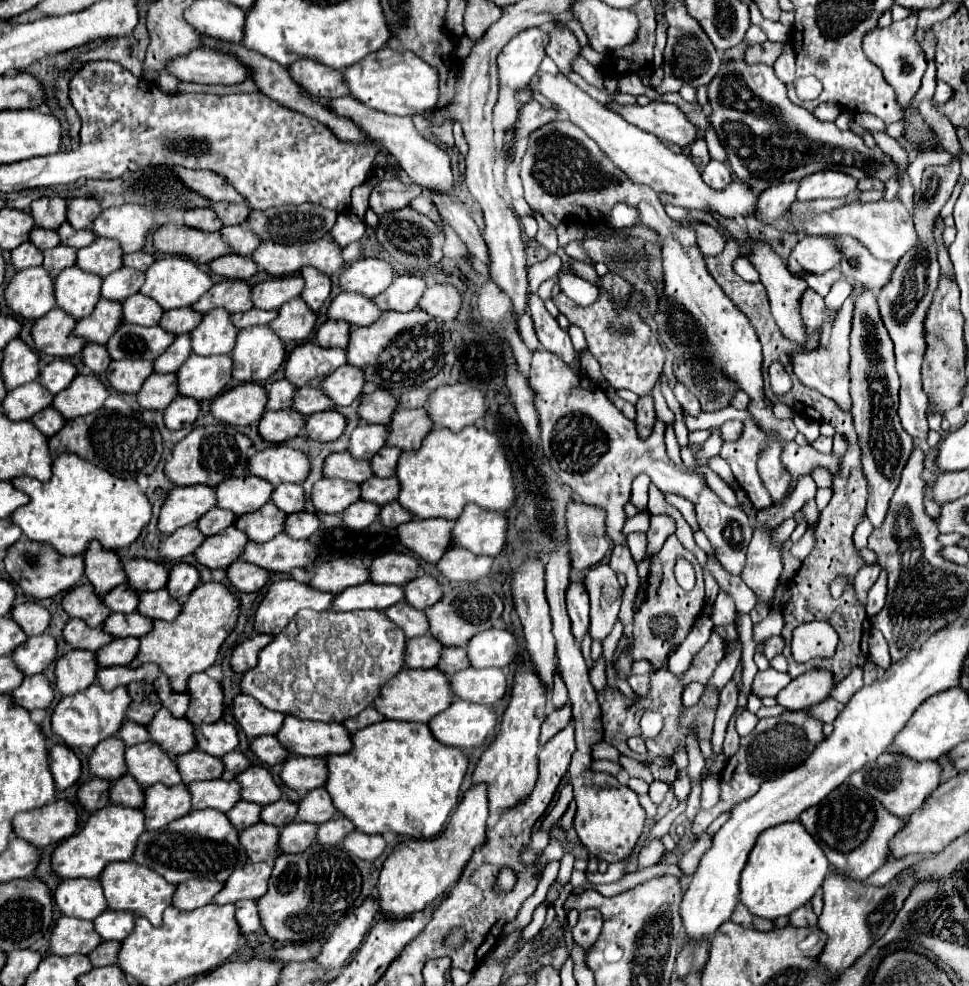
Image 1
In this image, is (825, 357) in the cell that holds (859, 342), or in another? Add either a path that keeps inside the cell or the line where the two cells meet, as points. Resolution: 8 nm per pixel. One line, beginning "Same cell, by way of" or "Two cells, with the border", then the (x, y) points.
Two cells, with the border (850, 390), (849, 365), (851, 364), (851, 356), (849, 353), (849, 337), (851, 334), (851, 321), (854, 317), (855, 303)

